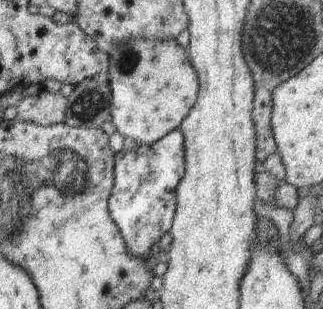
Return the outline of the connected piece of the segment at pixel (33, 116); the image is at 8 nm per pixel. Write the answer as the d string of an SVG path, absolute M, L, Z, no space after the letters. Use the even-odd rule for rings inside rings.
M43 88L38 95L25 96L17 106L16 118L40 126L52 126L65 121L67 98L59 92L49 93Z

